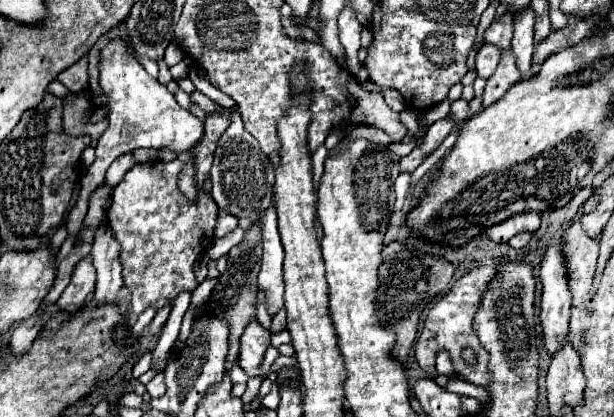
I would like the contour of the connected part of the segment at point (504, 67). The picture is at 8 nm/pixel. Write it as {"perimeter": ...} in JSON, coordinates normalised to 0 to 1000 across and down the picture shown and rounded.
{"perimeter":[[[829,115],[816,134],[816,149],[813,149],[806,177],[793,192],[793,206],[790,206],[790,221],[787,221],[787,259],[809,245],[845,192],[849,192],[849,173],[842,168],[839,129]]]}

